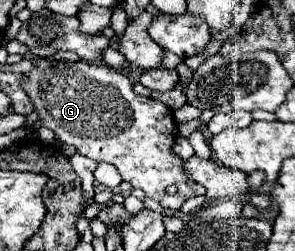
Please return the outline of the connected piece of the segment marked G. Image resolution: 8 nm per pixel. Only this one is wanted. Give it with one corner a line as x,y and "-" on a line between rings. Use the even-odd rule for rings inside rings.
31,58
31,62
35,68
25,74
23,90
31,98
33,110
39,114
41,126
53,130
63,144
75,146
79,154
91,160
113,164
125,182
129,182
133,188
143,190
149,198
157,200
167,210
179,210
185,200
205,194
203,186
195,184
195,180
191,182
191,178
183,172
183,158
173,154
177,124
173,112
165,104
147,96
137,96
127,76
103,64
87,64
85,60
61,62
53,58
-
169,186
177,186
177,192
167,194

